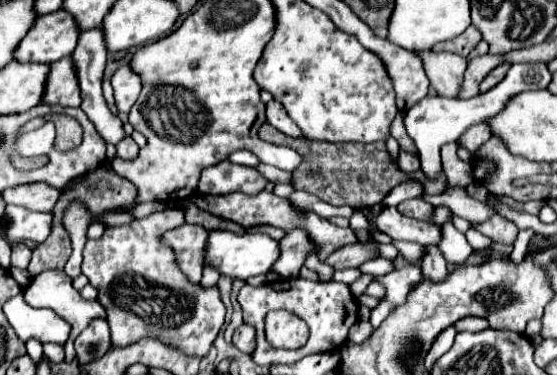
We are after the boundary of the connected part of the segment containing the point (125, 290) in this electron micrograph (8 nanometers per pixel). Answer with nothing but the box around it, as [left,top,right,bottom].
[82,209,226,357]

